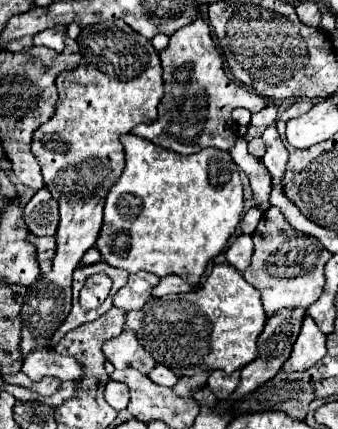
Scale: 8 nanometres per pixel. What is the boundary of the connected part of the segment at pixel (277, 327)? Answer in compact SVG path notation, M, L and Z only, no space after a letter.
M297 308L295 310L281 310L279 314L275 314L267 320L267 324L261 332L261 338L257 340L257 358L253 362L249 362L245 366L245 370L241 370L241 384L233 396L245 398L245 394L251 394L253 390L257 390L257 386L269 382L277 372L281 372L283 364L287 362L287 358L291 354L293 342L297 340L297 334L301 330L301 322L303 322L305 314L307 314L305 310L297 310Z

